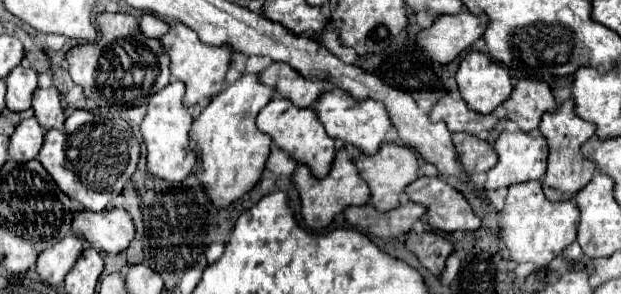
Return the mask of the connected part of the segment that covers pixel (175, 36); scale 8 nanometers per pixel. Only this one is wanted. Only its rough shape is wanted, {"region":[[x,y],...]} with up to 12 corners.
{"region":[[183,24],[159,38],[185,106],[223,90],[229,46]]}

